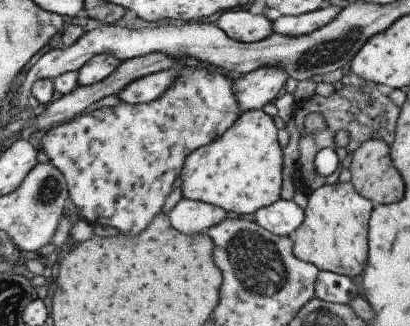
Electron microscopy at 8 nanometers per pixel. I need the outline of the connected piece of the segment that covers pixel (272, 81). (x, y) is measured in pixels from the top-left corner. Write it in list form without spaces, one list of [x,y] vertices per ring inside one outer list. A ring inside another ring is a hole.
[[[267,65],[234,80],[240,114],[251,109],[262,109],[269,102],[274,102],[289,77],[283,69]]]

